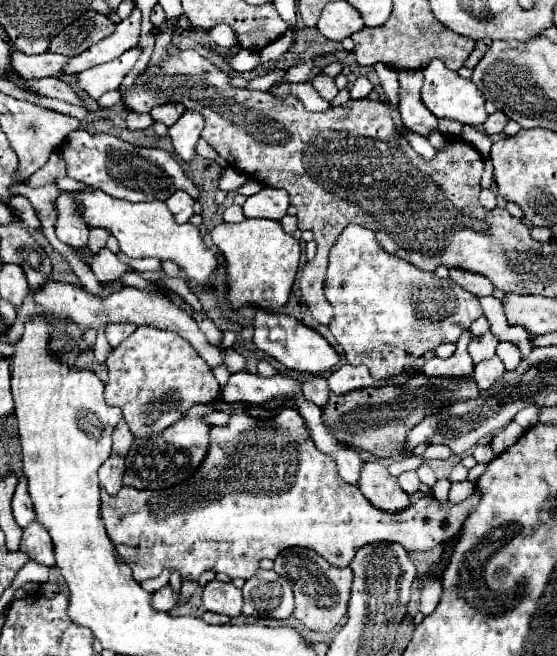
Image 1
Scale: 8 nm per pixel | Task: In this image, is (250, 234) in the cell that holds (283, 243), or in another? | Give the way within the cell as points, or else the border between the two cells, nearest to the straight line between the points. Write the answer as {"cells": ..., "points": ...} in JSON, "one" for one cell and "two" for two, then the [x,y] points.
{"cells":"one","points":[[263,247]]}

